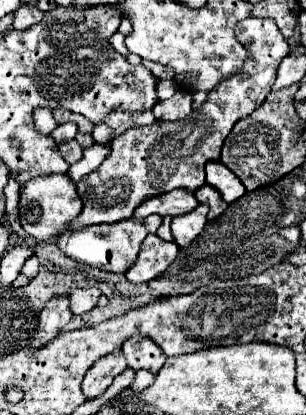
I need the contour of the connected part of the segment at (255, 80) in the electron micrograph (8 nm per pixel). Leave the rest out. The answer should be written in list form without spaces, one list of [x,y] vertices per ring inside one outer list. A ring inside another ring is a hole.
[[[246,18],[236,26],[236,36],[240,42],[250,48],[252,58],[244,64],[244,68],[232,78],[218,84],[208,94],[208,100],[202,104],[200,112],[194,112],[190,120],[164,122],[156,120],[152,126],[130,128],[120,134],[110,144],[110,154],[106,160],[88,176],[84,176],[76,186],[86,186],[80,190],[80,198],[84,200],[84,210],[70,224],[70,230],[80,230],[92,224],[114,224],[132,216],[134,208],[150,198],[176,188],[184,188],[188,192],[196,192],[204,182],[204,166],[210,160],[220,160],[220,150],[230,134],[232,126],[252,114],[270,94],[274,84],[276,68],[290,54],[290,44],[278,32],[274,20],[266,18]],[[186,124],[198,128],[198,134],[186,134]]]

